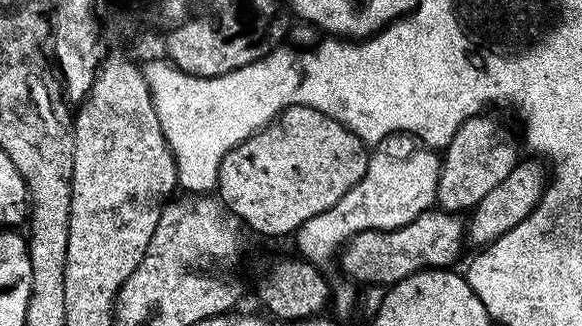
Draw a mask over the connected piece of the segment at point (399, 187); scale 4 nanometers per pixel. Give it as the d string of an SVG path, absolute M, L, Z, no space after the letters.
M422 151L426 152L410 152L407 156L371 155L366 161L364 178L360 178L336 206L324 210L324 214L316 214L316 218L308 218L308 222L298 228L296 239L302 251L299 253L311 262L323 262L357 232L387 232L412 222L421 212L431 211L438 194L442 161L437 151Z

